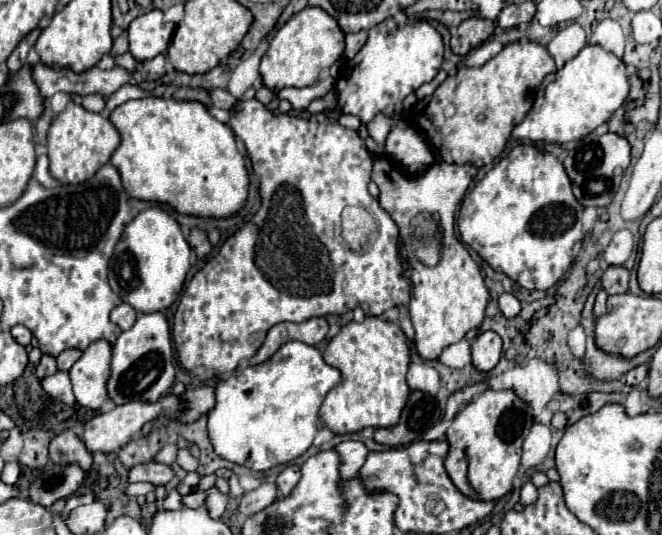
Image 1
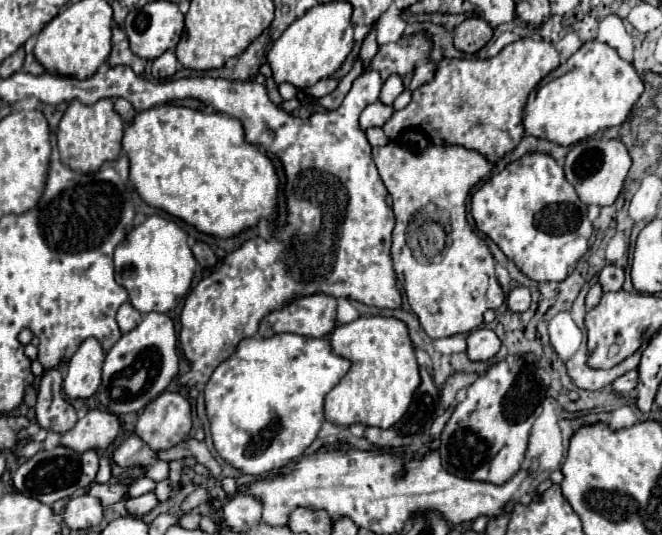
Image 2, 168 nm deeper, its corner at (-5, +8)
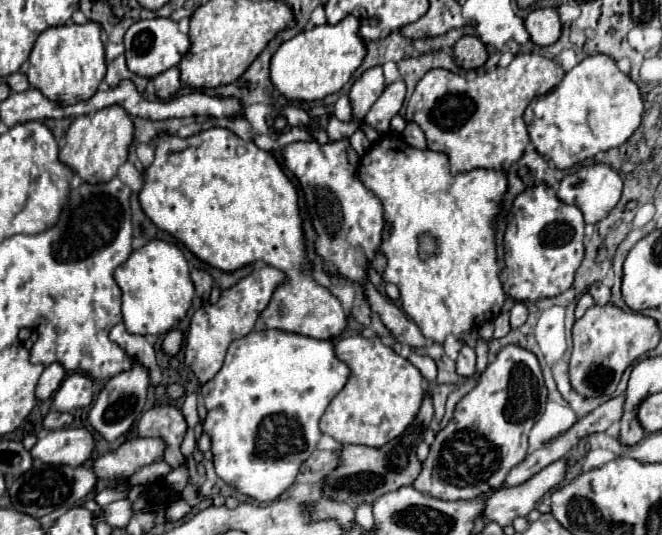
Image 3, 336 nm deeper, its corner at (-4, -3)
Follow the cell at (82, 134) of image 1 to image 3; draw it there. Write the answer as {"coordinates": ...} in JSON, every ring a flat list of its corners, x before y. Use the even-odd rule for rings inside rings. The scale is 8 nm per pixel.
{"coordinates":[[109,106,89,116,77,116,65,132,65,146,59,150,59,160,69,166,83,182,109,182,117,168,127,160,127,148,133,140,133,124,123,108]]}

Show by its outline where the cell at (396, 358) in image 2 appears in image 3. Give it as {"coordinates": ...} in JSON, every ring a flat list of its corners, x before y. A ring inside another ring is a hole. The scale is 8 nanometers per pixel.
{"coordinates":[[351,334,335,342,335,354,351,370,345,388,329,402,323,418,321,432,333,436,341,444,383,446,397,438,415,418,423,400,423,376,391,346,385,346,379,336,365,338]]}

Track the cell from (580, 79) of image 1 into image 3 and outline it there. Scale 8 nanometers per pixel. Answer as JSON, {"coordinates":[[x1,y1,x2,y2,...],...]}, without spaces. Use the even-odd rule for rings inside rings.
{"coordinates":[[605,54,587,56,549,92,525,110,525,124,535,150,565,170,597,152,621,146,641,124,643,98,639,86]]}

